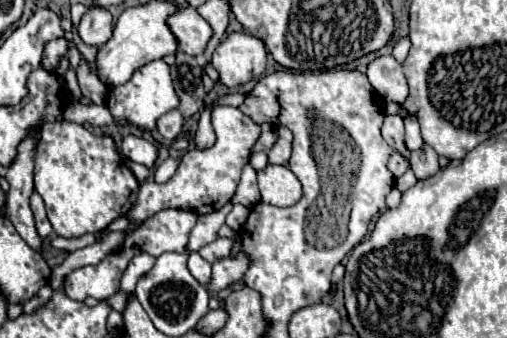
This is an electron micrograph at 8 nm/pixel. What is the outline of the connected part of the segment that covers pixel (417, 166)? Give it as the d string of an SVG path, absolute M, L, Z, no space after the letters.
M424 143L418 151L410 153L410 167L412 167L412 171L414 171L414 175L418 179L432 177L436 171L440 171L440 163L438 163L436 151Z

